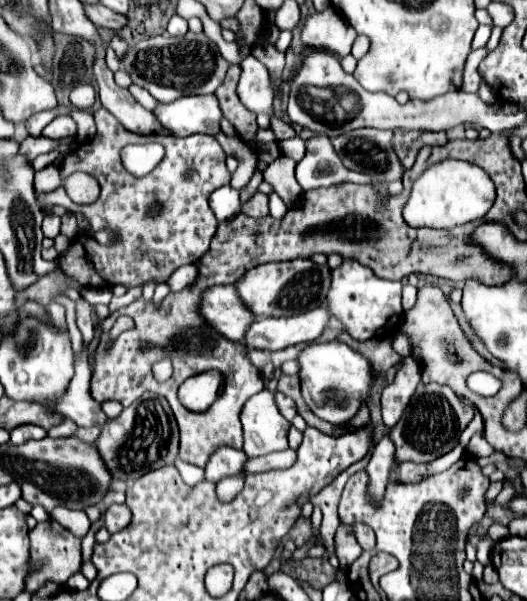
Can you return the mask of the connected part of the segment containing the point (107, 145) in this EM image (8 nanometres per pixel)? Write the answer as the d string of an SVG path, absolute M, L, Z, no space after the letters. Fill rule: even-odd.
M104 107L94 113L96 135L74 147L62 161L62 177L74 171L86 171L100 183L100 197L90 205L76 205L58 187L50 193L40 193L38 201L46 215L50 207L62 205L68 211L82 213L94 231L110 229L116 233L116 241L110 245L98 245L92 237L78 235L72 247L60 255L60 267L66 275L74 277L82 285L112 287L124 283L128 287L142 285L146 281L164 283L178 267L196 263L216 233L218 221L208 205L208 197L214 189L230 183L230 171L226 167L226 153L212 135L188 135L173 137L162 135L138 135L122 127L122 123ZM156 142L164 147L164 158L148 175L134 177L120 161L120 151L128 143Z

